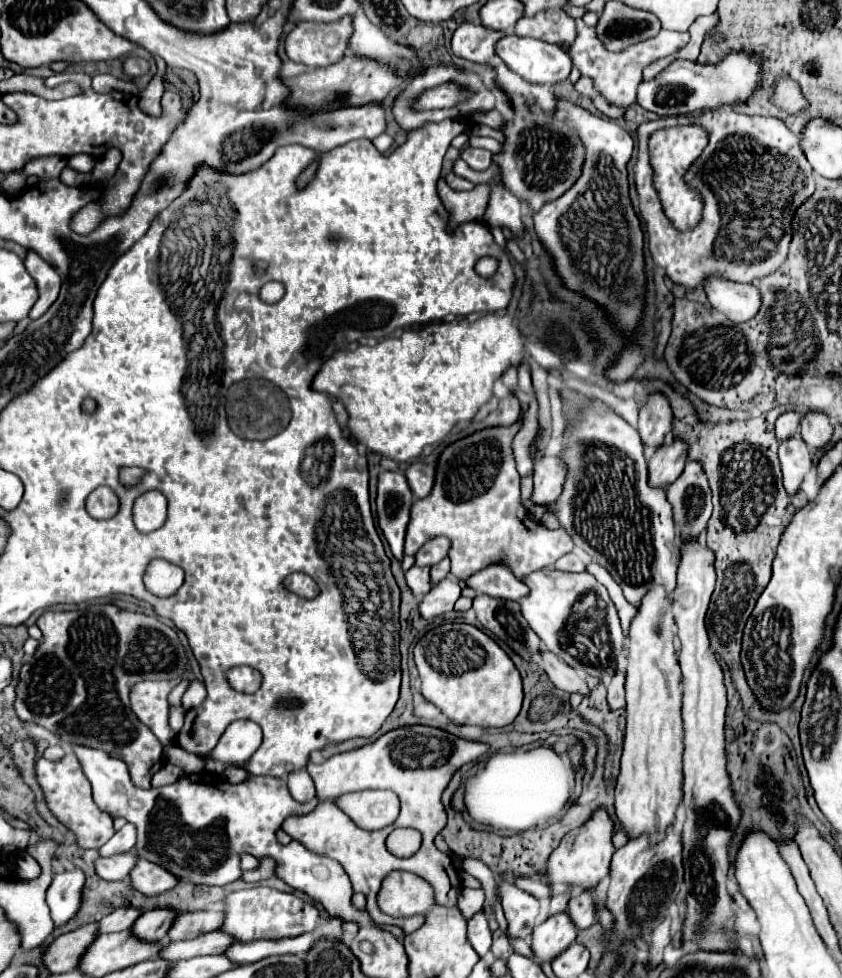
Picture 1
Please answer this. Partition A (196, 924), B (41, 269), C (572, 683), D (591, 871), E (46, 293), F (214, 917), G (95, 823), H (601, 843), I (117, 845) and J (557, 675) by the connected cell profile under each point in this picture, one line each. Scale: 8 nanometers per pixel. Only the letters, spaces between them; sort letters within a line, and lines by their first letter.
A F
B E
C J
D H
G
I

